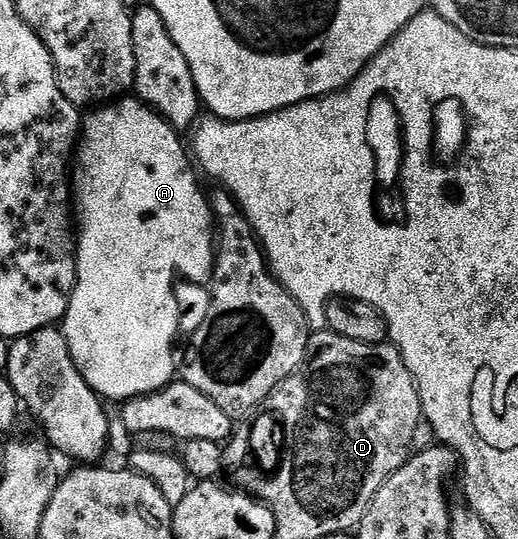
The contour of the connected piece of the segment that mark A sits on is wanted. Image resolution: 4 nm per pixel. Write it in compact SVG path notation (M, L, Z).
M120 98L106 106L88 111L81 120L81 135L77 141L77 159L73 164L73 216L77 221L77 251L75 253L75 288L67 315L61 321L63 337L71 351L77 370L85 378L87 385L104 401L126 402L138 396L148 396L150 392L160 392L177 376L177 356L175 360L175 335L179 332L179 304L175 301L175 275L180 272L187 280L203 284L212 279L215 271L217 251L217 221L211 210L208 193L203 193L199 180L195 177L189 148L183 145L180 133L164 120L154 108L148 108L138 98Z

